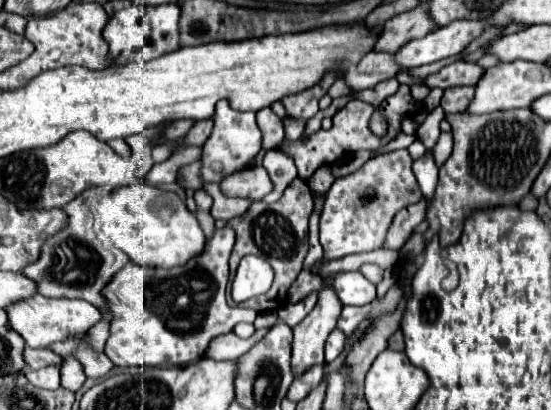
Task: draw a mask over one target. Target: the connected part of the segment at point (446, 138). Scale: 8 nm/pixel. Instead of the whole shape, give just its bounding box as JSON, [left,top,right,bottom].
[432,133,452,167]

